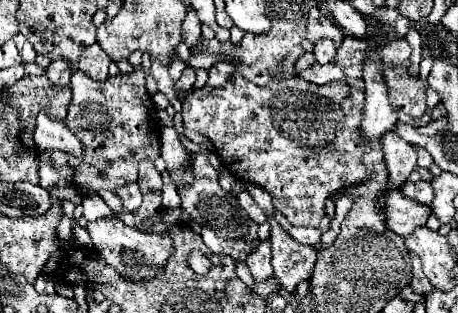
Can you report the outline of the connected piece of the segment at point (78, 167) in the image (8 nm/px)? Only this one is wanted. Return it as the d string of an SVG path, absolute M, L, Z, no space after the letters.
M73 71L71 75L71 103L69 113L65 117L65 125L79 137L83 143L83 155L69 155L69 165L73 167L73 185L83 193L99 193L101 189L117 191L129 181L137 181L137 165L141 161L155 161L159 157L159 135L161 125L151 101L151 95L145 89L145 75L135 71L133 75L117 75L105 81L95 81L81 71Z

